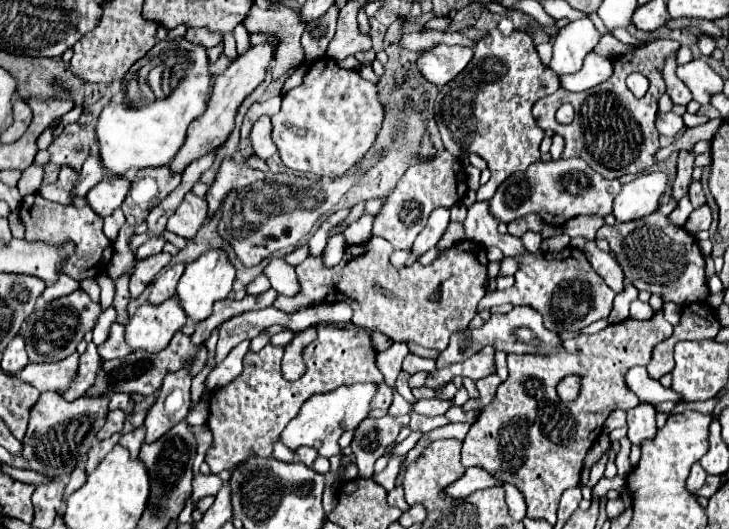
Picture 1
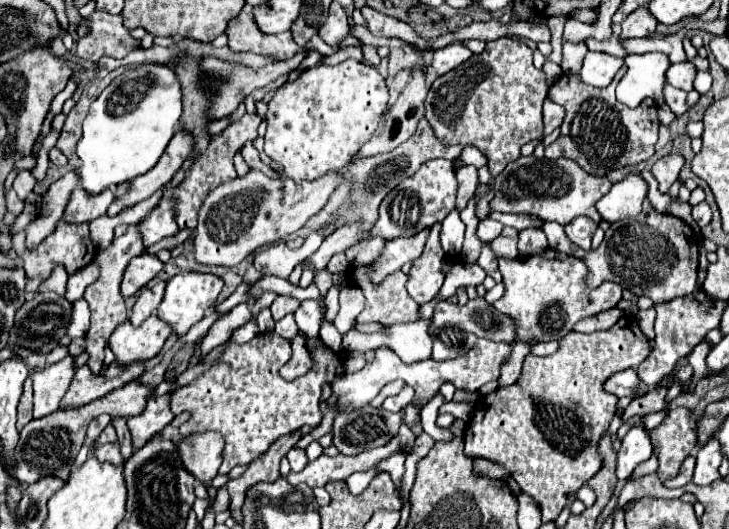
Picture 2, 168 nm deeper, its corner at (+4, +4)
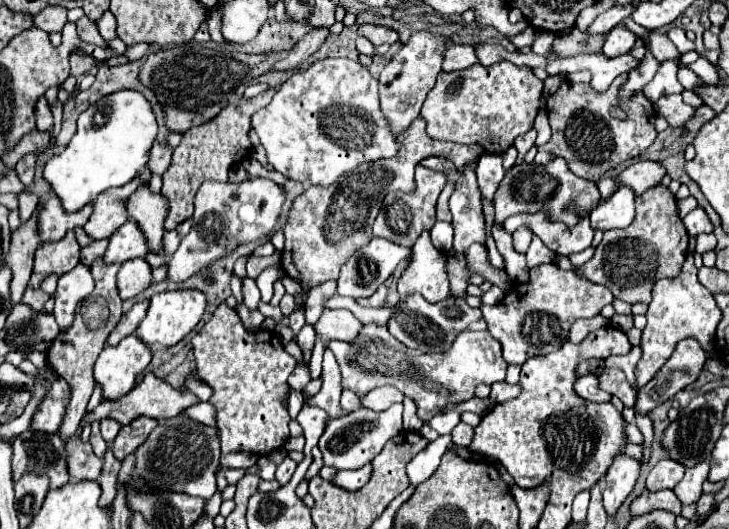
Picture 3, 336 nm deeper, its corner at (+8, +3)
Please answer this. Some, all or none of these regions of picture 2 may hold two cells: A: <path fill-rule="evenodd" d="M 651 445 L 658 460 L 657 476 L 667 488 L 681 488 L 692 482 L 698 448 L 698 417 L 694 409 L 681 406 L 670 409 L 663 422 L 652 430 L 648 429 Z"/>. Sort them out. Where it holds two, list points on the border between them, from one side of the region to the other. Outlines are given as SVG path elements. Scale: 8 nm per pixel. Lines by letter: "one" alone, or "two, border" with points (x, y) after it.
A: two, border (694, 452), (682, 462), (675, 475), (663, 482)

